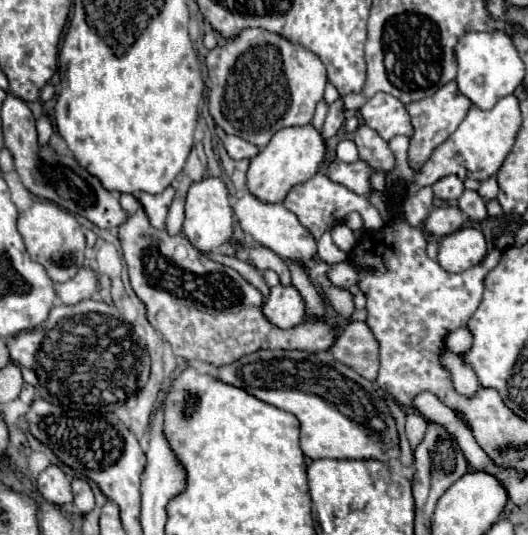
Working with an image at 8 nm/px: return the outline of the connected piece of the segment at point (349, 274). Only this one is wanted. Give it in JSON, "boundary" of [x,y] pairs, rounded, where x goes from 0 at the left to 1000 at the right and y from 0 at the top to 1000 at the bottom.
{"boundary":[[[655,486],[655,490],[644,490],[644,493],[633,493],[633,497],[621,501],[621,508],[617,508],[621,523],[625,523],[633,535],[652,538],[652,542],[663,542],[663,538],[674,531],[678,512],[682,512],[678,501],[667,497],[659,486]]]}

